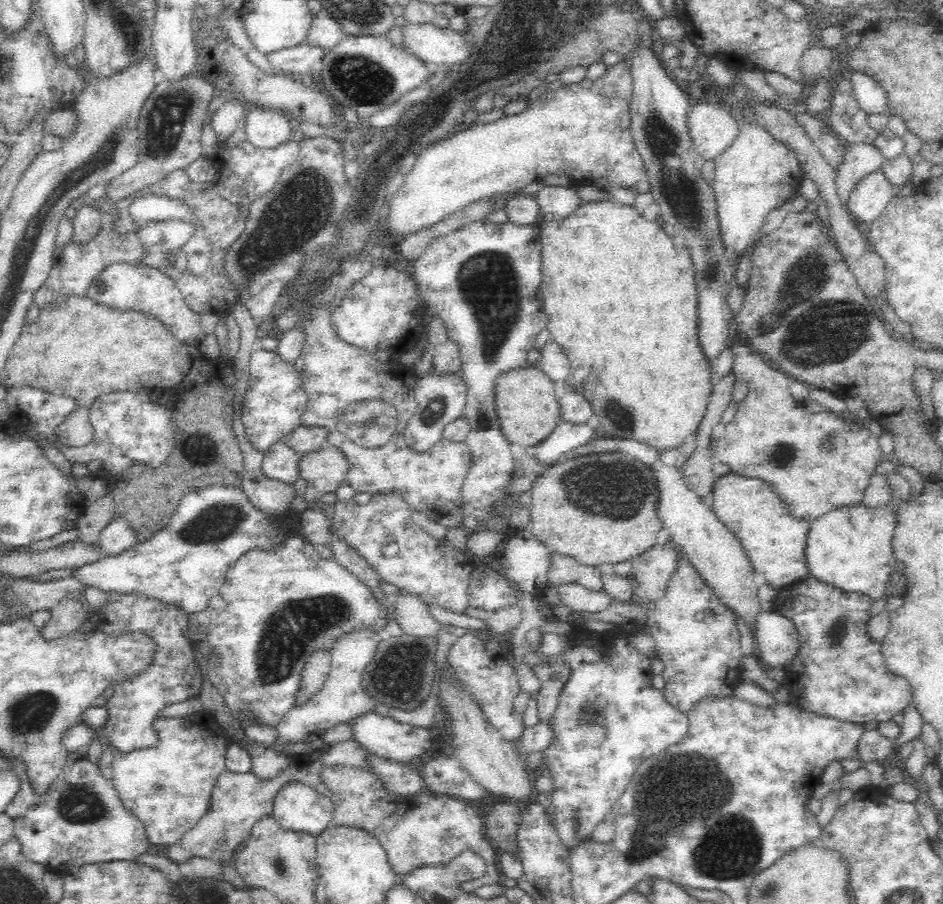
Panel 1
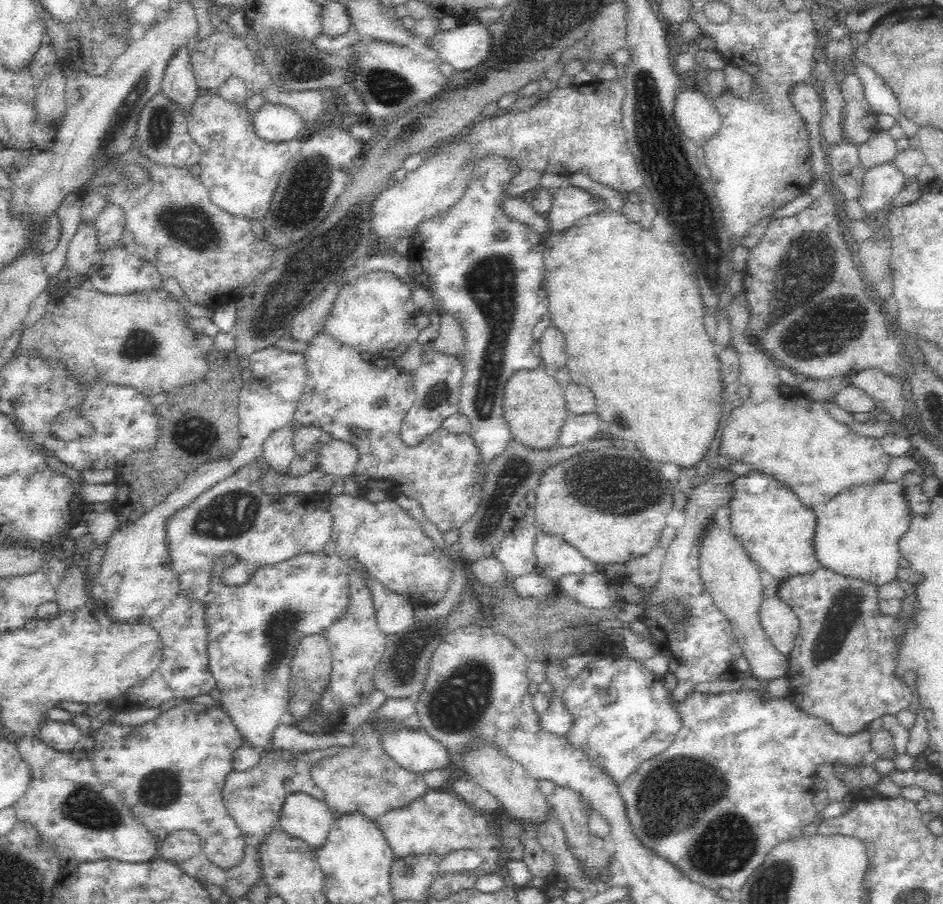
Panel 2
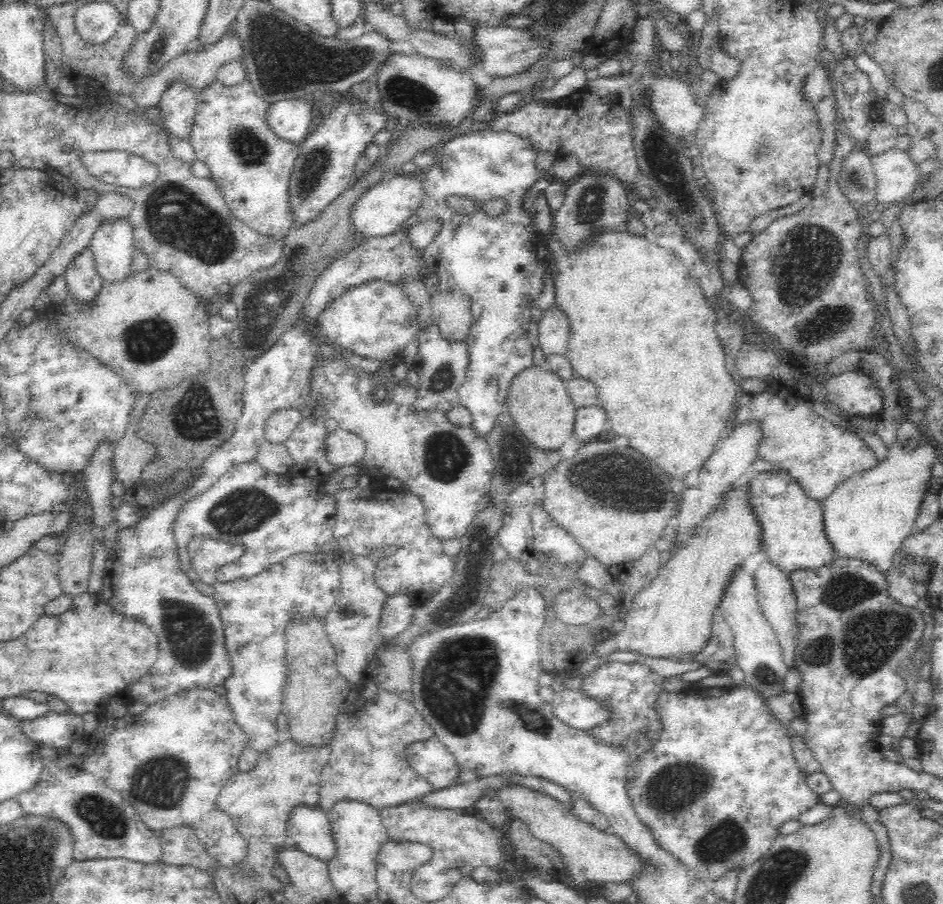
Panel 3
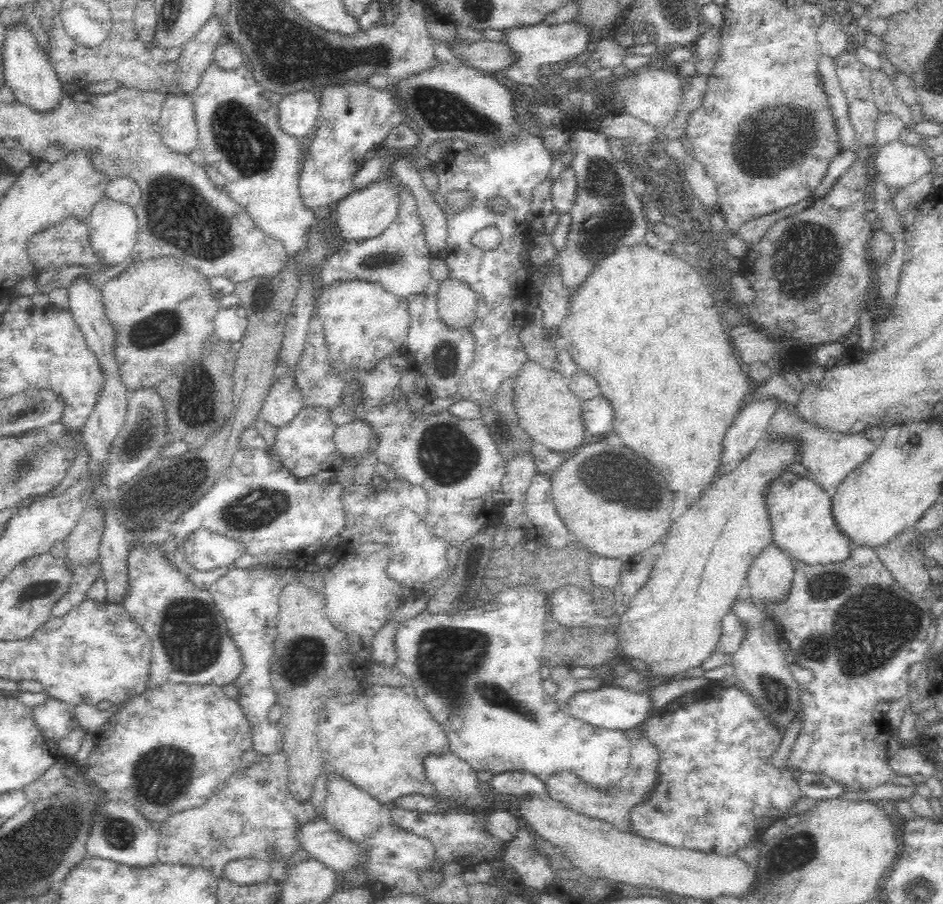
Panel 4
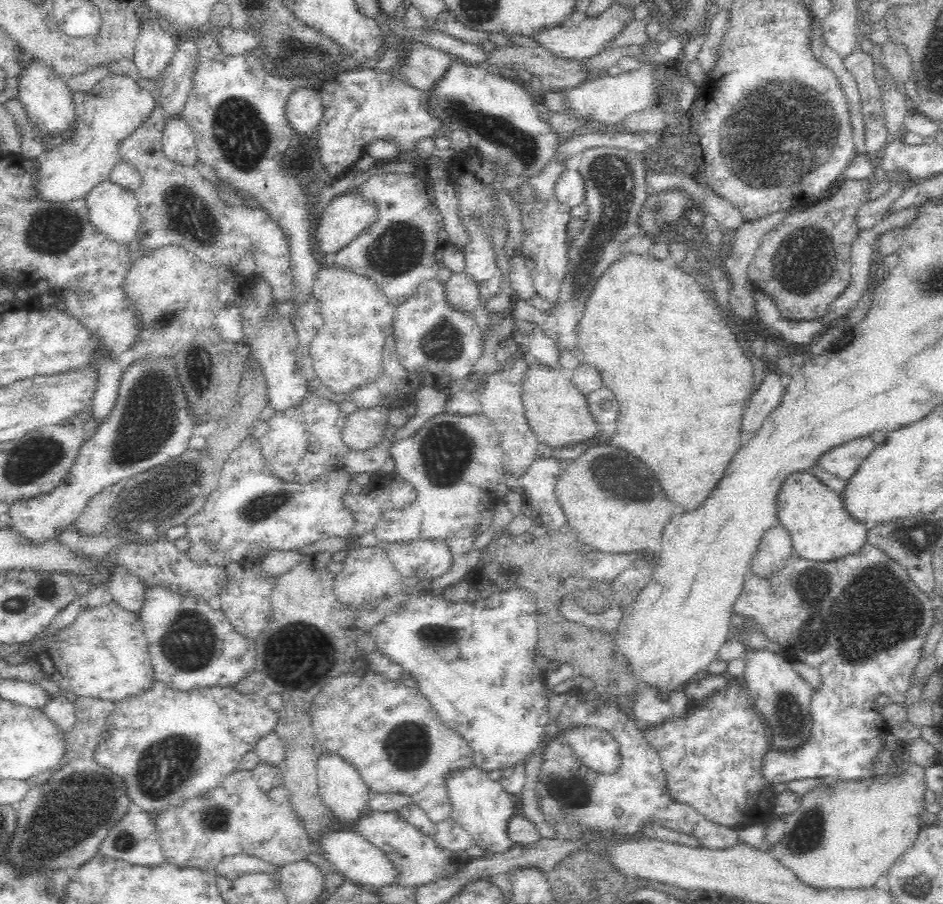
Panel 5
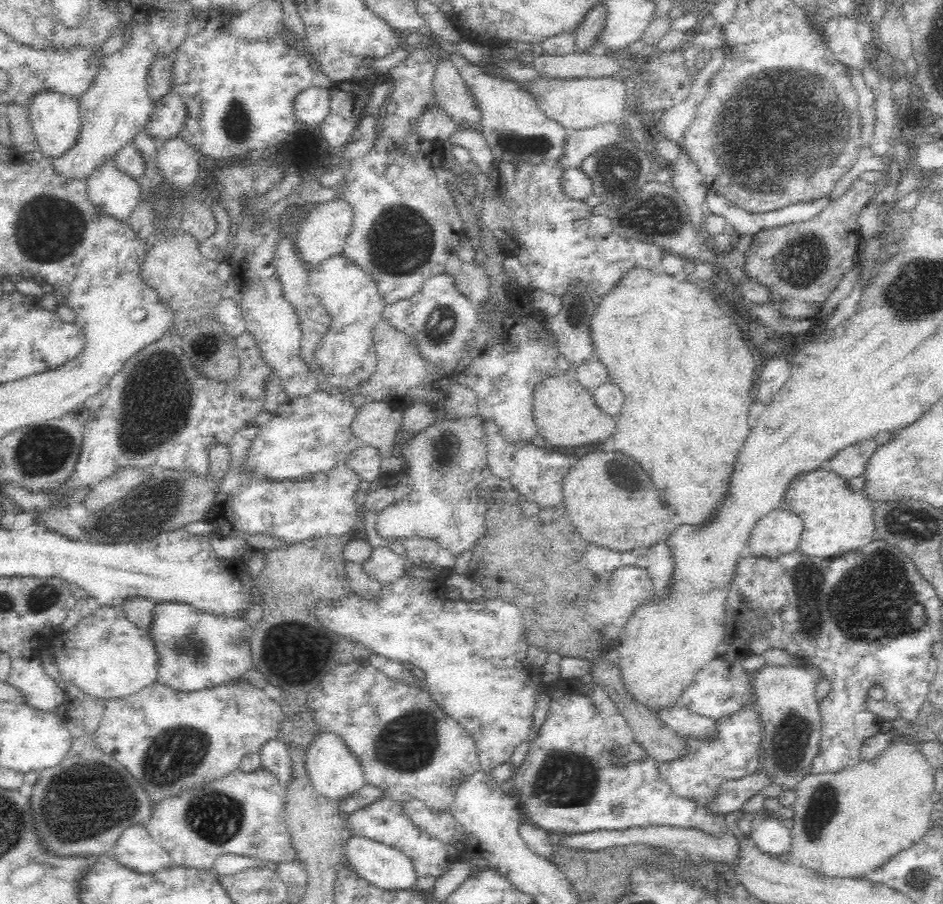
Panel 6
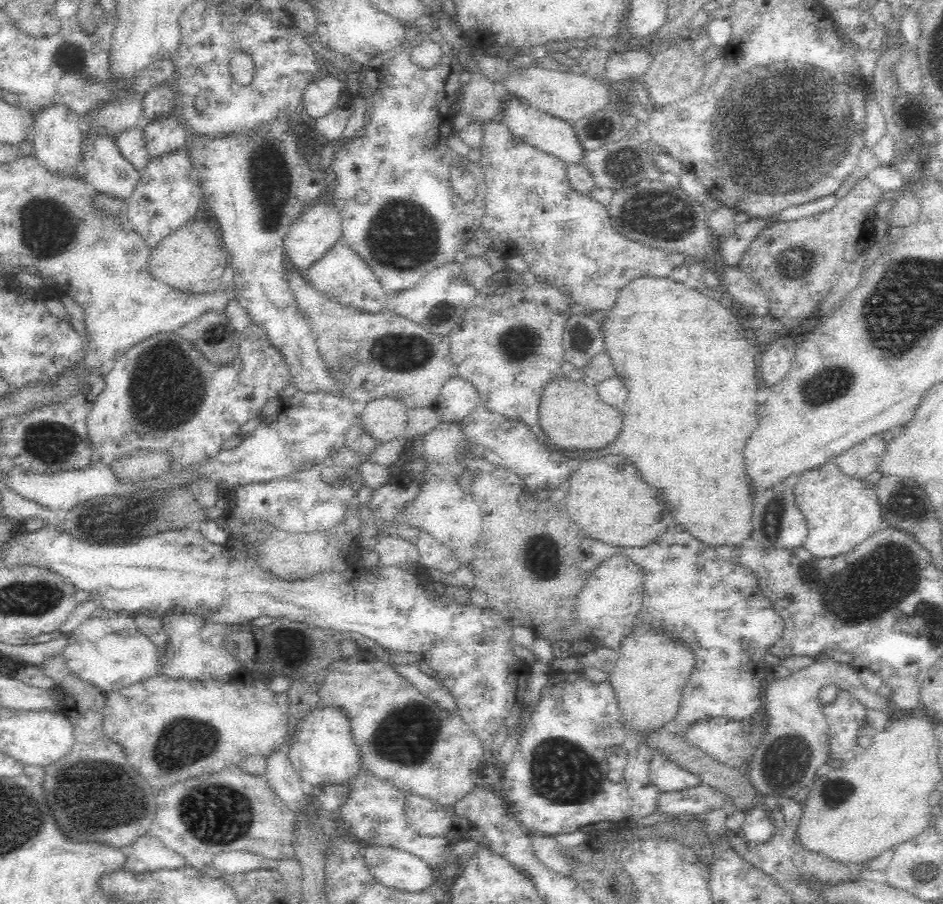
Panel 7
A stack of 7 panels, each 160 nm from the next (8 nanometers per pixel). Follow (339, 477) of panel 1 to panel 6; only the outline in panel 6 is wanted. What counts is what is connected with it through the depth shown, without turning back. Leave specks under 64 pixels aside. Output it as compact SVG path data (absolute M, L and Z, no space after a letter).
M368 399L359 406L351 427L356 437L378 449L382 456L389 456L398 432L403 430L403 418L404 411L392 408L387 399Z

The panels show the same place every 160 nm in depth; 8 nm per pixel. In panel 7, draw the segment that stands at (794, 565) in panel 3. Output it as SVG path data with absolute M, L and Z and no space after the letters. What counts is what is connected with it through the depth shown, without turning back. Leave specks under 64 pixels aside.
M835 461L806 470L798 475L796 505L800 507L809 529L804 546L817 557L838 557L879 532L882 526L882 506L874 490L875 477L869 482L848 477Z

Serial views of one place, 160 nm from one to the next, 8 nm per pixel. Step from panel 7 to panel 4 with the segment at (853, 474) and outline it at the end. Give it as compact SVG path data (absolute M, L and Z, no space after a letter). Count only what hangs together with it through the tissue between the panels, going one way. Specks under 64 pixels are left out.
M787 401L781 402L774 413L774 417L768 424L766 434L771 438L786 436L786 432L800 436L800 442L802 442L801 464L811 472L814 482L818 482L819 486L827 491L837 489L844 481L844 478L847 478L870 457L877 445L877 443L866 438L864 433L851 435L810 427L810 425L806 425L802 419L798 419L794 415L794 405Z

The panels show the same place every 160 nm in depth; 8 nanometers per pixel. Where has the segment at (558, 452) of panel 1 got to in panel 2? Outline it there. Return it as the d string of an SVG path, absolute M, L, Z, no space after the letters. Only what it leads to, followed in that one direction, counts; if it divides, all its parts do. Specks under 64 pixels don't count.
M596 411L586 414L570 413L562 427L558 444L572 446L584 440L594 439L604 434L603 428L604 423Z

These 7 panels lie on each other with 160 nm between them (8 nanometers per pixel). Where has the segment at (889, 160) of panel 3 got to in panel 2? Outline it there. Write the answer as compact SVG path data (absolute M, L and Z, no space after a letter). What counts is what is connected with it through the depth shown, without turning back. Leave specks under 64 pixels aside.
M893 160L876 164L867 168L858 201L868 214L887 208L898 192L911 181Z

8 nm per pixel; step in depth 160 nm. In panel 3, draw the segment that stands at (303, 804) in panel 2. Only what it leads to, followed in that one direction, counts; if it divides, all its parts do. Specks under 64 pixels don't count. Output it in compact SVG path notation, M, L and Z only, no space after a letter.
M318 806L296 807L288 819L287 838L298 850L328 863L337 853L337 844L327 814Z

